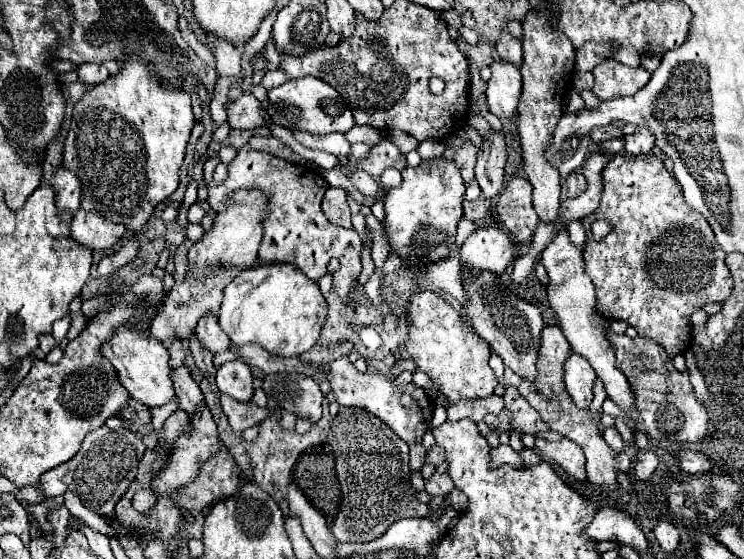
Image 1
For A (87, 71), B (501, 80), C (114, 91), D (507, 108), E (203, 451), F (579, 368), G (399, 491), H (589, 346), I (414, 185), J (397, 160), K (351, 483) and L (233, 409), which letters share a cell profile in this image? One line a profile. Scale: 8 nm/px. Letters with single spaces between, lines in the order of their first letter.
A
B D
C
E
F
G K
H
I
J
L

